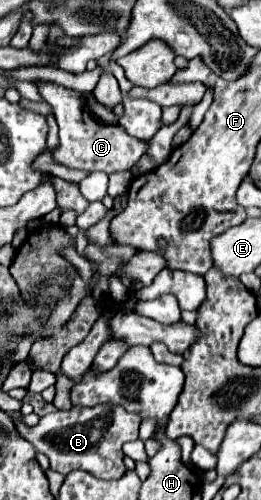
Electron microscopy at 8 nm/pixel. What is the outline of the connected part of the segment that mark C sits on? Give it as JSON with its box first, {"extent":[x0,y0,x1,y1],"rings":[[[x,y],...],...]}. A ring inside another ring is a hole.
{"extent":[39,84,147,172],"rings":[[[39,84],[39,92],[45,98],[47,104],[51,104],[57,124],[59,124],[59,144],[49,150],[53,160],[57,164],[63,164],[73,170],[101,170],[101,172],[119,172],[119,170],[131,170],[131,166],[145,154],[147,140],[139,140],[131,136],[129,132],[123,132],[119,124],[101,124],[93,118],[93,114],[83,108],[83,104],[77,98],[75,90],[67,90],[59,84]]]}

